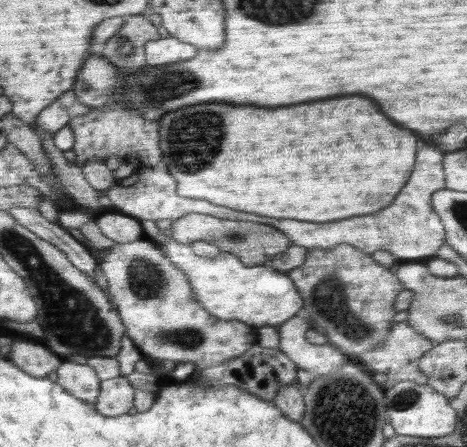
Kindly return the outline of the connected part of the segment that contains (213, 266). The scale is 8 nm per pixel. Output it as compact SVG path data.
M140 220L144 236L158 244L158 247L176 268L186 272L192 292L210 314L221 320L240 320L249 326L279 326L291 317L301 314L304 298L298 294L294 283L285 272L279 272L269 265L247 266L238 256L221 251L216 257L198 257L191 245L182 245L172 239L169 232L162 231L152 220Z

